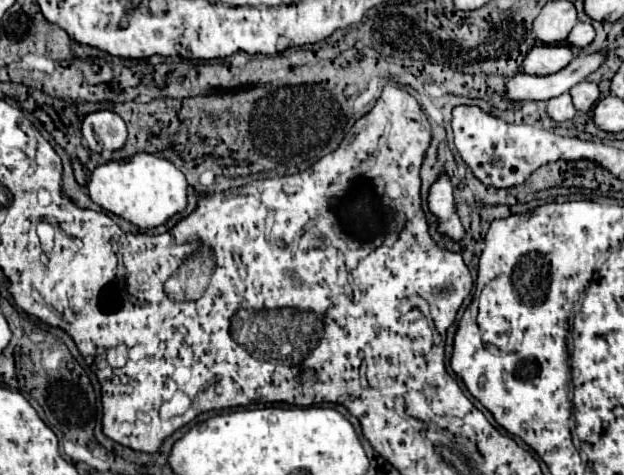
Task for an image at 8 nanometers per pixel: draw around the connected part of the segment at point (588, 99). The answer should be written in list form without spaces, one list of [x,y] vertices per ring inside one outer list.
[[[583,81],[583,83],[575,85],[569,93],[571,93],[571,97],[573,97],[575,109],[585,111],[585,113],[591,111],[591,107],[597,103],[597,99],[599,99],[599,95],[601,95],[597,83],[593,83],[593,81]]]

